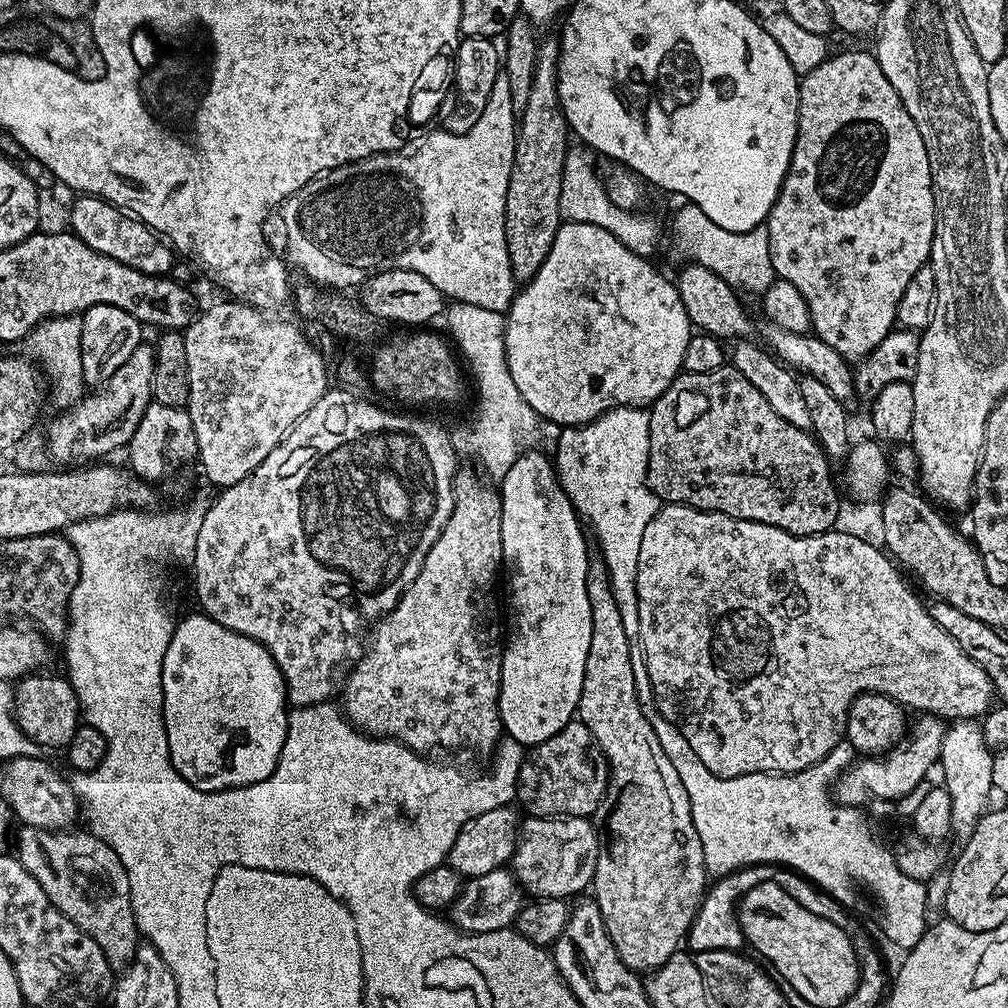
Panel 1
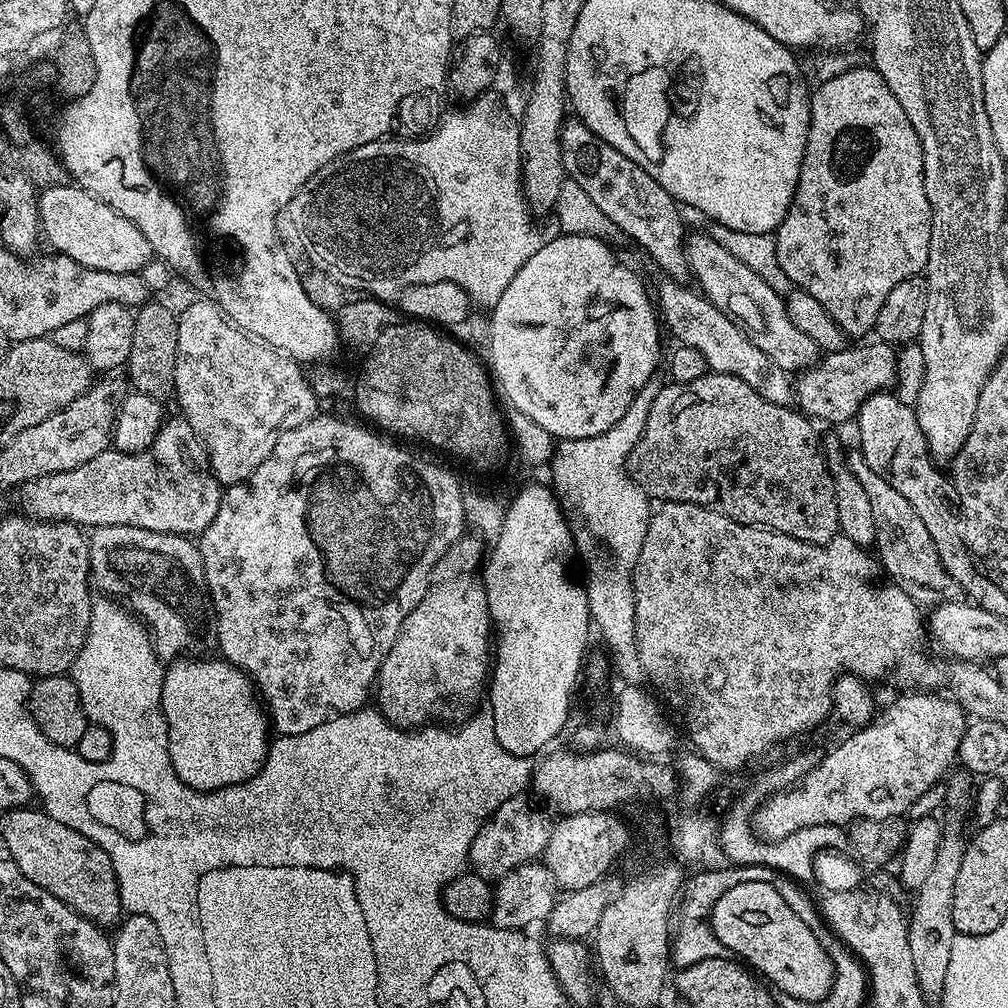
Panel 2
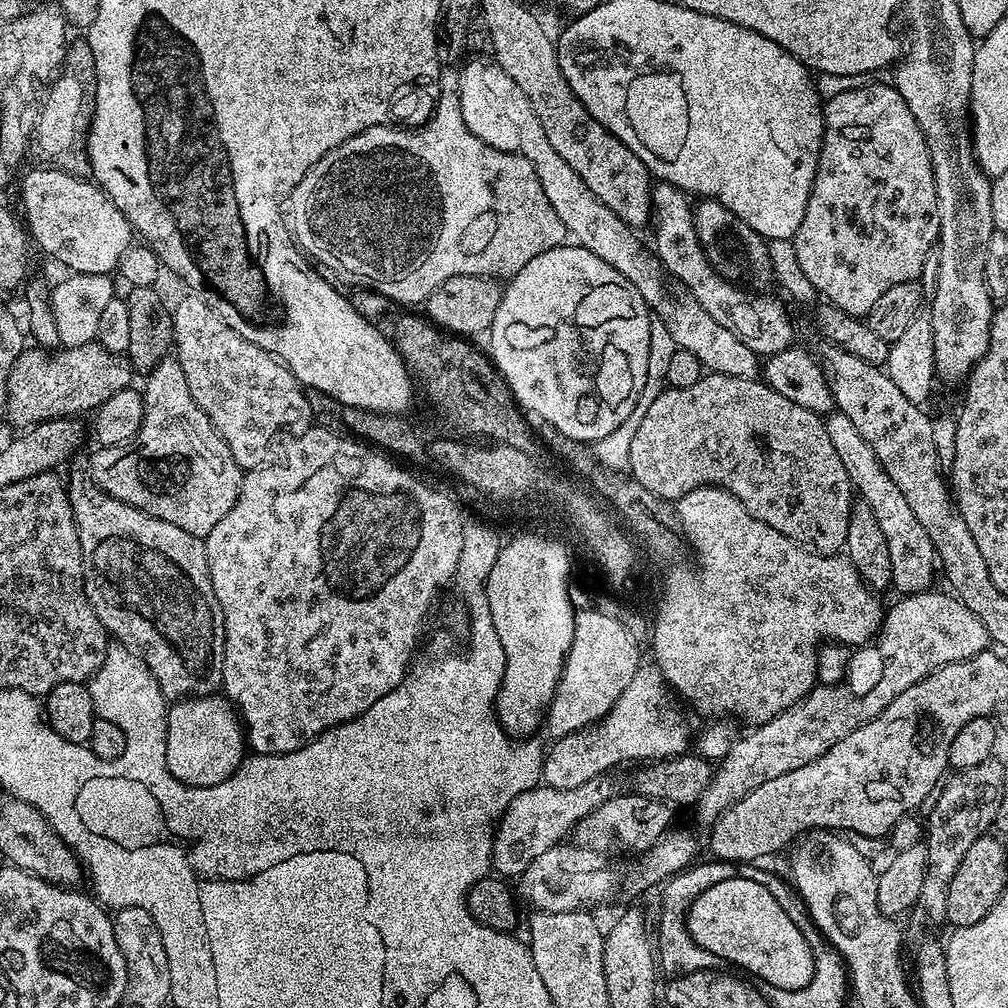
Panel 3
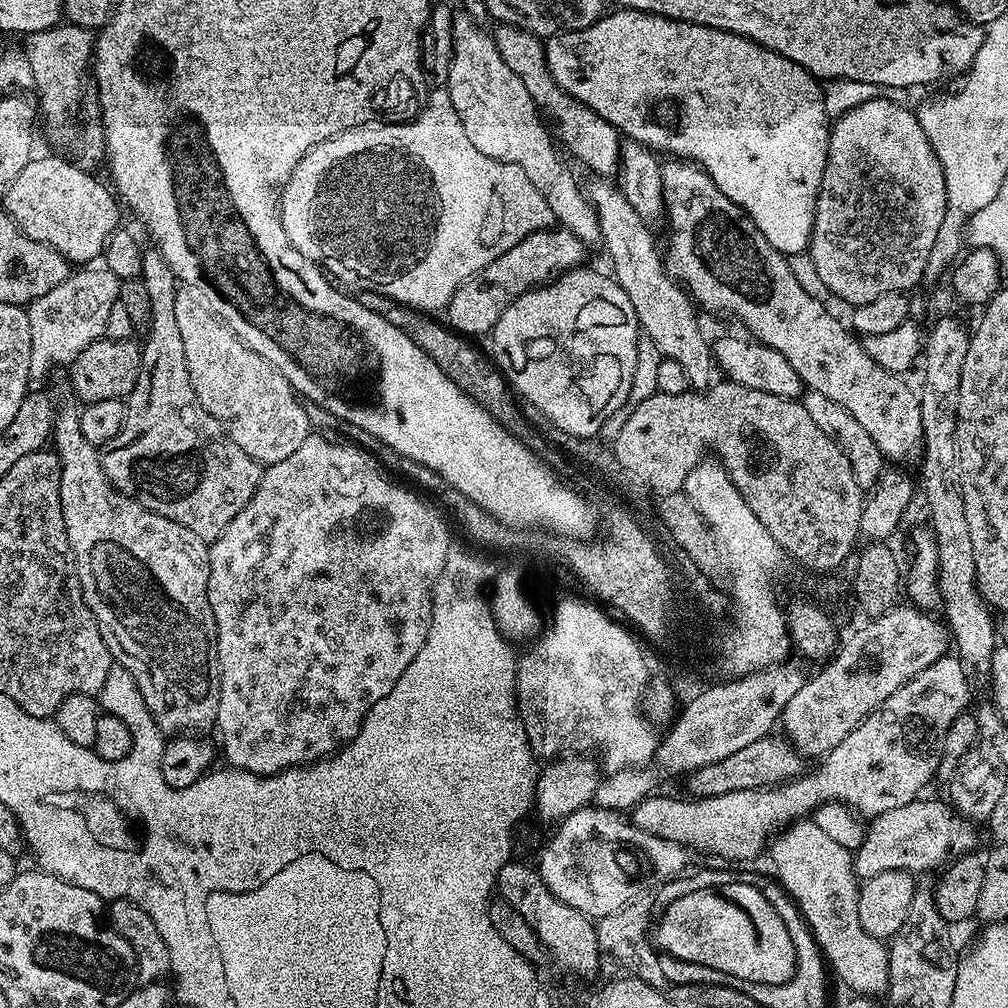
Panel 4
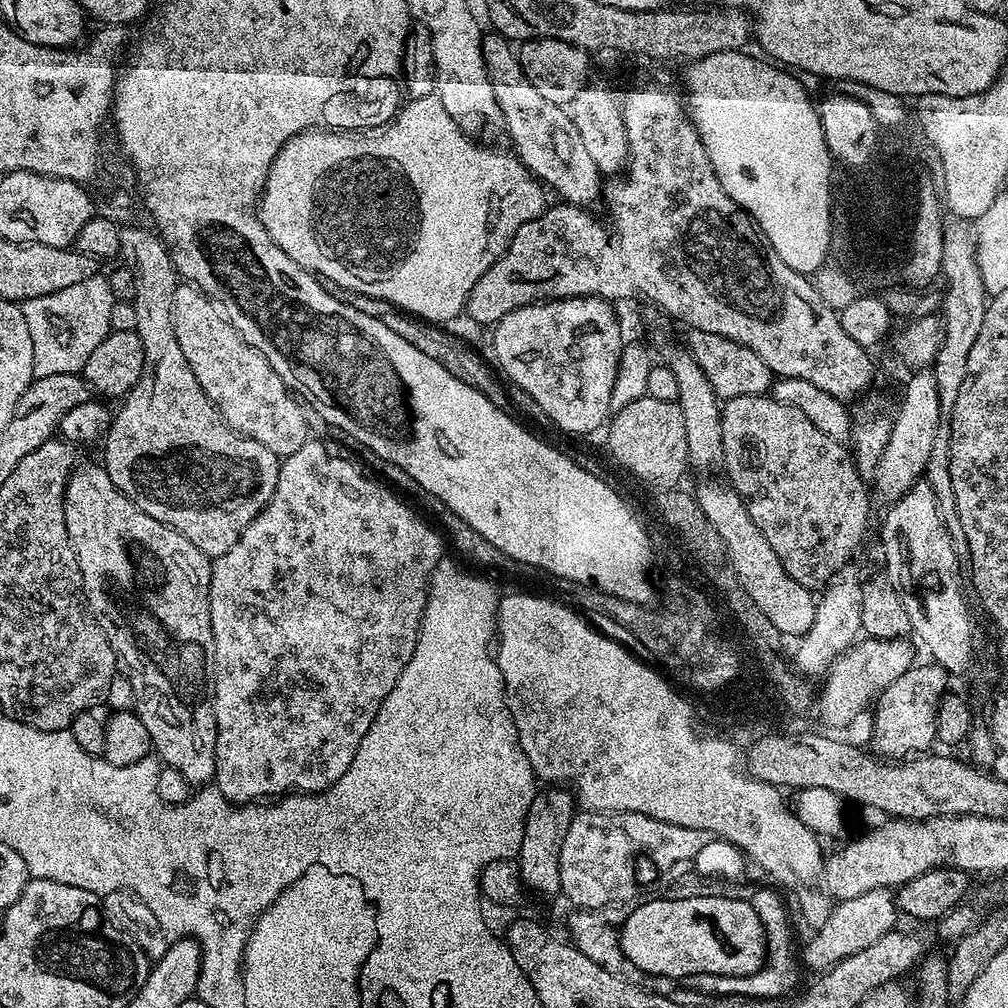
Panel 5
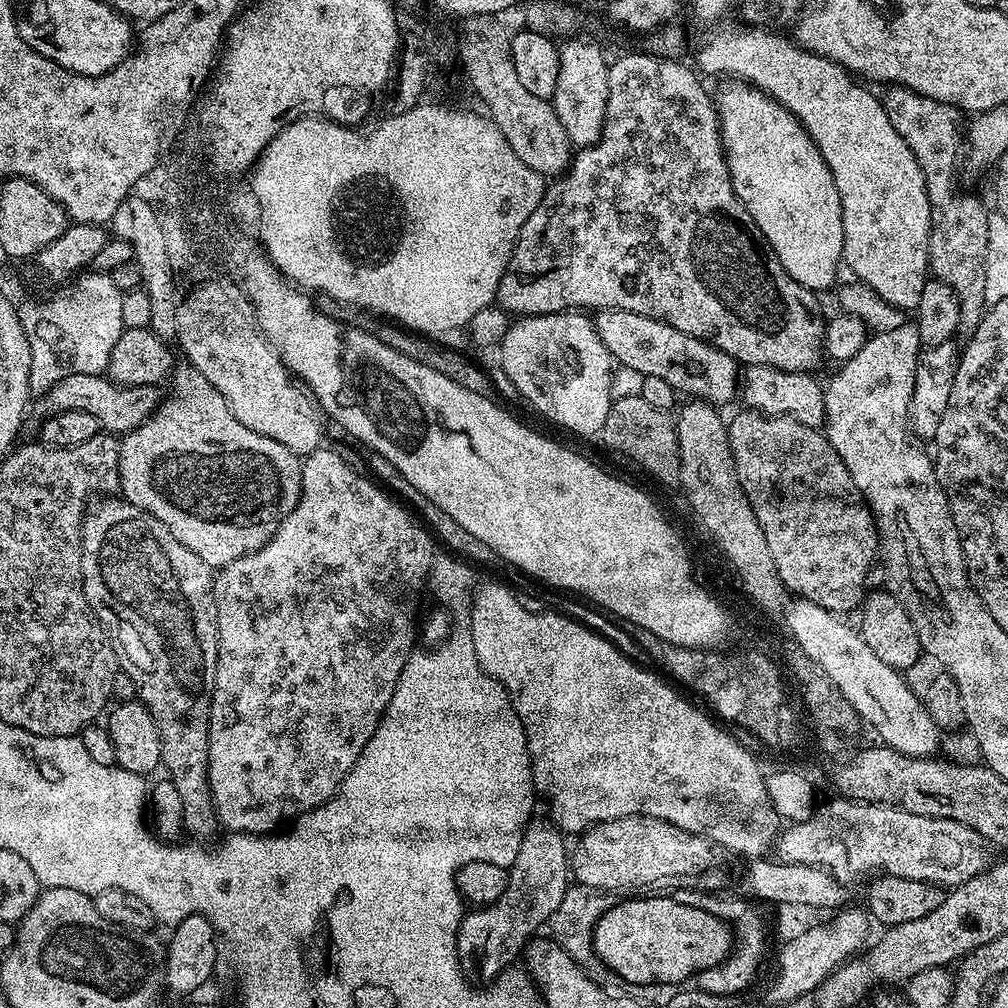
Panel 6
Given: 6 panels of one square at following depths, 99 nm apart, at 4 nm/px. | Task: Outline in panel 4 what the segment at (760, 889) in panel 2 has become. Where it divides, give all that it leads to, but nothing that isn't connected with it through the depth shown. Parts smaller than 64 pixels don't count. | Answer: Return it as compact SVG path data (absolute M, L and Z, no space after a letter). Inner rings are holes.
M733 882L682 894L682 898L670 902L670 906L659 913L654 944L661 953L673 956L675 960L701 964L707 971L719 972L724 978L733 976L740 980L736 982L744 984L785 984L796 973L796 947L790 942L786 922L778 918L778 910L774 910L774 906L770 906L767 898L750 882Z

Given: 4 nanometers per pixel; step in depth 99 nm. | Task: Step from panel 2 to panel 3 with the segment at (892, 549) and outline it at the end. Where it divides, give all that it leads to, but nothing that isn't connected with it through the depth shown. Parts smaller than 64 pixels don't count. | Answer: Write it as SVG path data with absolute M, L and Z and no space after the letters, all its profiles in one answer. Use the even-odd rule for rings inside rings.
M839 410L833 411L825 419L826 434L830 434L830 443L838 453L838 459L842 461L842 467L850 478L855 495L865 500L874 510L874 518L878 518L878 527L882 535L886 537L886 547L890 550L890 570L892 571L892 588L900 594L911 594L913 592L927 592L933 587L932 575L937 575L938 561L936 551L930 542L930 534L918 522L914 510L902 498L898 486L890 482L890 474L882 470L878 458L874 458L874 450L870 450L870 444L862 434L858 434L854 422L846 418Z

